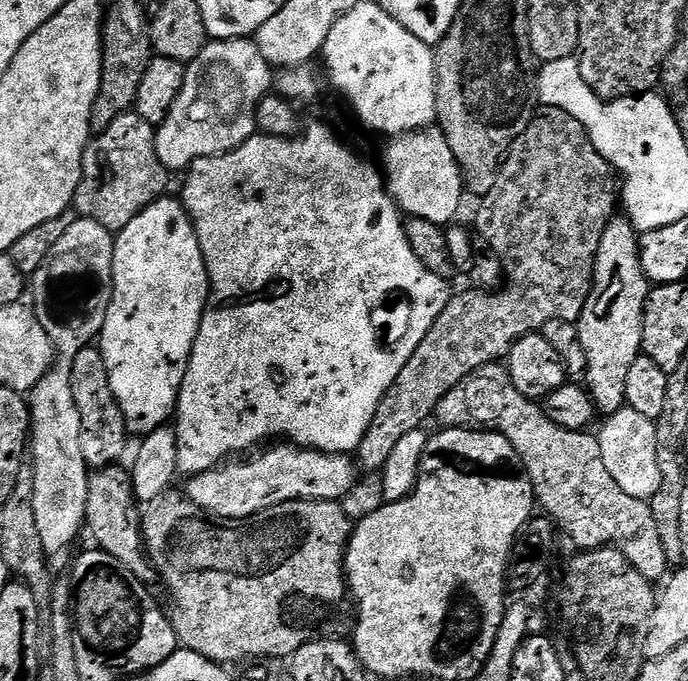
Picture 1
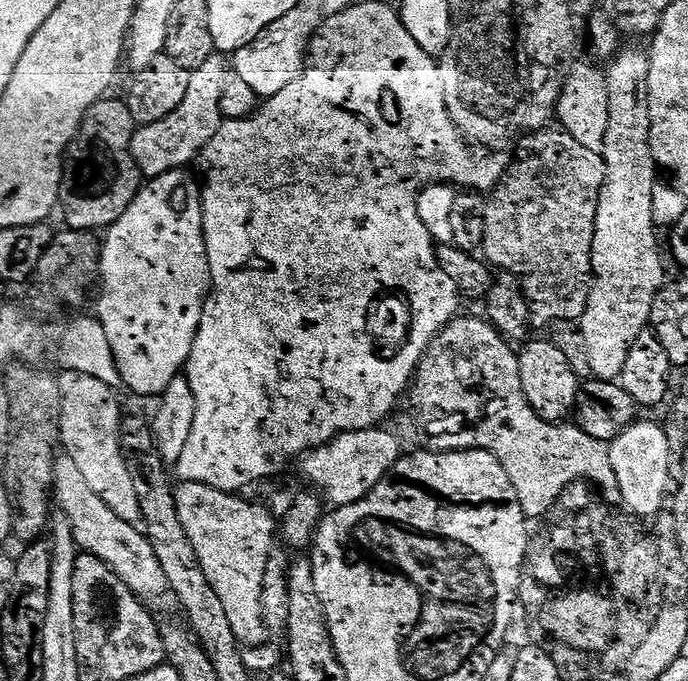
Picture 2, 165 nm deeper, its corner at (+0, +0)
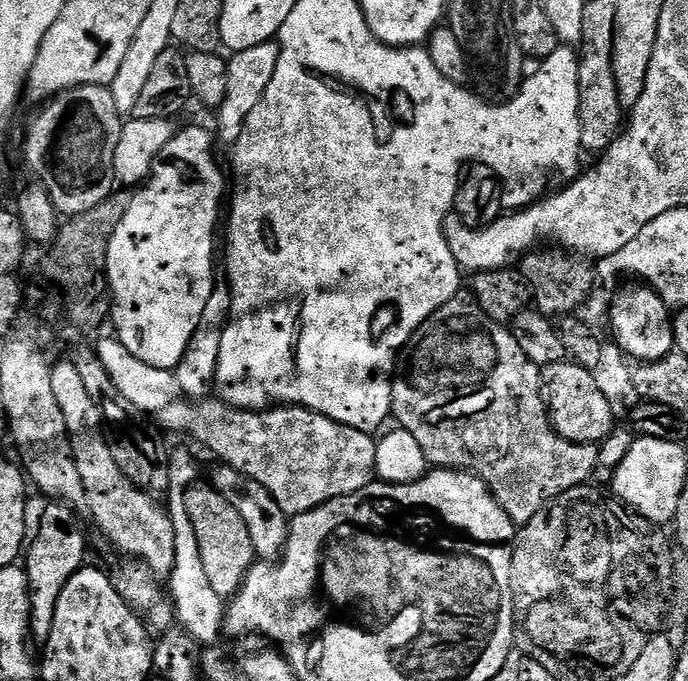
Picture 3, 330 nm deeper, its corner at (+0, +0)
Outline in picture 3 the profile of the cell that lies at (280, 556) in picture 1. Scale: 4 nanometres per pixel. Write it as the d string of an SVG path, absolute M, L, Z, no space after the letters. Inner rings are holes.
M197 482L186 490L186 511L194 526L207 581L214 586L216 595L231 598L243 584L244 576L252 568L257 555L250 542L250 530L246 530L246 522L242 522L242 514L238 514L238 510L230 506L215 488L204 484Z

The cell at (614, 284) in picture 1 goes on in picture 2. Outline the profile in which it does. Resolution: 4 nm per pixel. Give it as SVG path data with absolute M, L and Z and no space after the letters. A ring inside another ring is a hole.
M621 47L609 64L612 64L609 68L606 68L609 90L609 125L606 126L602 149L602 155L604 157L604 185L598 198L598 214L594 222L592 289L588 295L588 305L584 311L584 315L580 317L578 323L582 334L586 338L586 351L590 353L590 370L592 371L592 376L597 380L611 380L616 382L619 381L620 375L622 374L622 366L626 366L626 358L630 355L630 346L634 346L634 338L638 338L638 334L642 334L649 327L652 319L652 307L656 301L656 296L666 283L666 277L664 277L664 264L660 261L660 244L656 241L658 229L656 223L652 220L654 218L654 194L658 187L658 181L656 181L658 165L654 155L654 137L652 135L652 123L650 122L650 90L648 89L648 83L650 82L650 56L645 49L643 52L640 48Z

